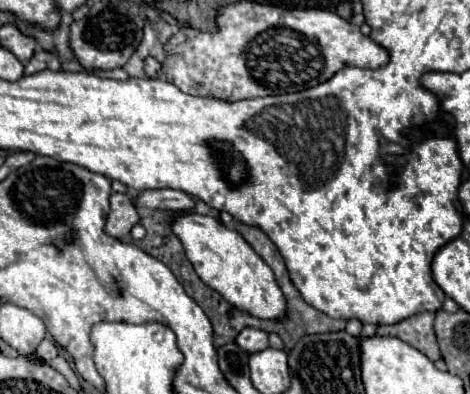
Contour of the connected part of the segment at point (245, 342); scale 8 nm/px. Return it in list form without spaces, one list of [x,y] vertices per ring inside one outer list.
[[[248,327],[248,329],[240,331],[240,335],[236,337],[236,343],[238,343],[238,347],[242,347],[248,353],[262,351],[262,349],[268,347],[268,333],[262,331],[262,329]]]

